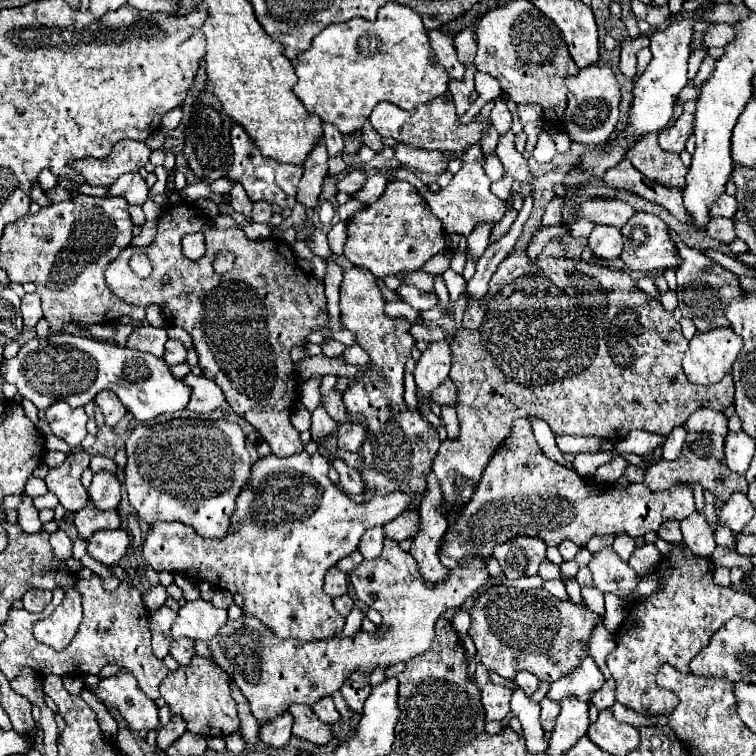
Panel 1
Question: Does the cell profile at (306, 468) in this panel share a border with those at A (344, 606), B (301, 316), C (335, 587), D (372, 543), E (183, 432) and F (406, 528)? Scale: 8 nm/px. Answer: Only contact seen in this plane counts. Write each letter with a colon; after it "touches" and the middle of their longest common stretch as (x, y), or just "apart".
A: touches (336, 609)
B: touches (287, 455)
C: touches (322, 580)
D: touches (365, 531)
E: touches (201, 535)
F: touches (398, 515)

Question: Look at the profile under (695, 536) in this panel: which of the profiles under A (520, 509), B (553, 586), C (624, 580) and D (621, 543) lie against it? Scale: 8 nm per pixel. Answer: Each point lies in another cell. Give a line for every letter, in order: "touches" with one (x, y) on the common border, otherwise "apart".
A: touches (688, 516)
B: apart
C: apart
D: apart

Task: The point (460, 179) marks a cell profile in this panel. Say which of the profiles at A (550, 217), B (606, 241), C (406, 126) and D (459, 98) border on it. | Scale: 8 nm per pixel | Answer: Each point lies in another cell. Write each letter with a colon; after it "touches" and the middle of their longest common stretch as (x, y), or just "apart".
A: apart
B: apart
C: touches (467, 148)
D: apart

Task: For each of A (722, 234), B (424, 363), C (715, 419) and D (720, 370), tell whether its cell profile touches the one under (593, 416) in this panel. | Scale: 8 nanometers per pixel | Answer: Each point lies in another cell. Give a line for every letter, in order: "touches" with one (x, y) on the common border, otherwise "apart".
A: apart
B: touches (451, 359)
C: touches (704, 408)
D: touches (688, 378)

